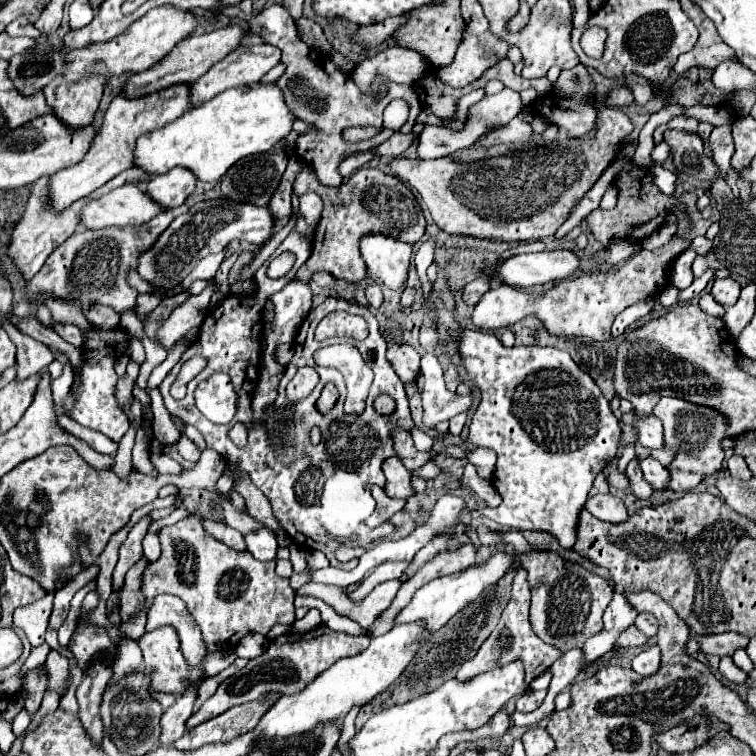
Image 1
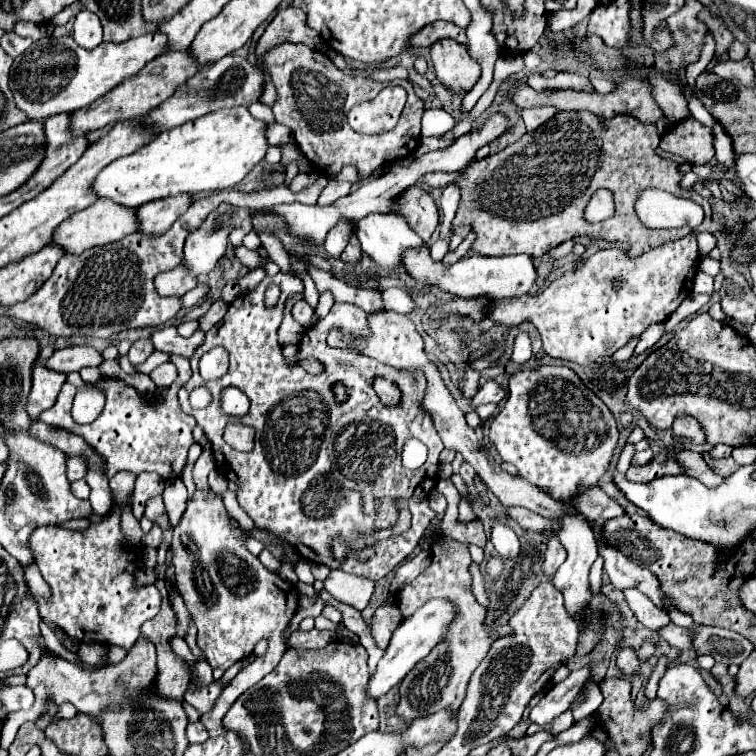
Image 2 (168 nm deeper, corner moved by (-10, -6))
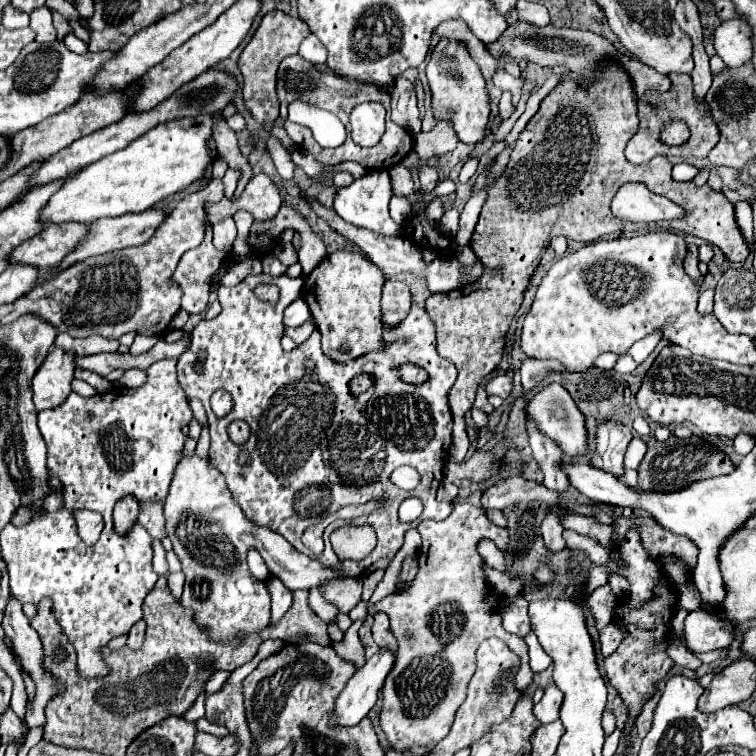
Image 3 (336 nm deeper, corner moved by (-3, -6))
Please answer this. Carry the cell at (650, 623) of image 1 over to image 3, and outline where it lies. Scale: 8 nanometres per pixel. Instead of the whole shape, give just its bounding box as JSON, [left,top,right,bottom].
[682,609,734,653]

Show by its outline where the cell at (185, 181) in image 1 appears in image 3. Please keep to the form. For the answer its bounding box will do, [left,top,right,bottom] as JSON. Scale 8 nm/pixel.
[54,207,166,269]

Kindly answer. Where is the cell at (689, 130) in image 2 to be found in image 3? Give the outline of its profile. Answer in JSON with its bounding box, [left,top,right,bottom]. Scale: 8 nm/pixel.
[626,75,718,163]

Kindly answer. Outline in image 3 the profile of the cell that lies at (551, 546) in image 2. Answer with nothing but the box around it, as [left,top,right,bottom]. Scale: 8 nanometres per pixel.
[542,515,566,553]

